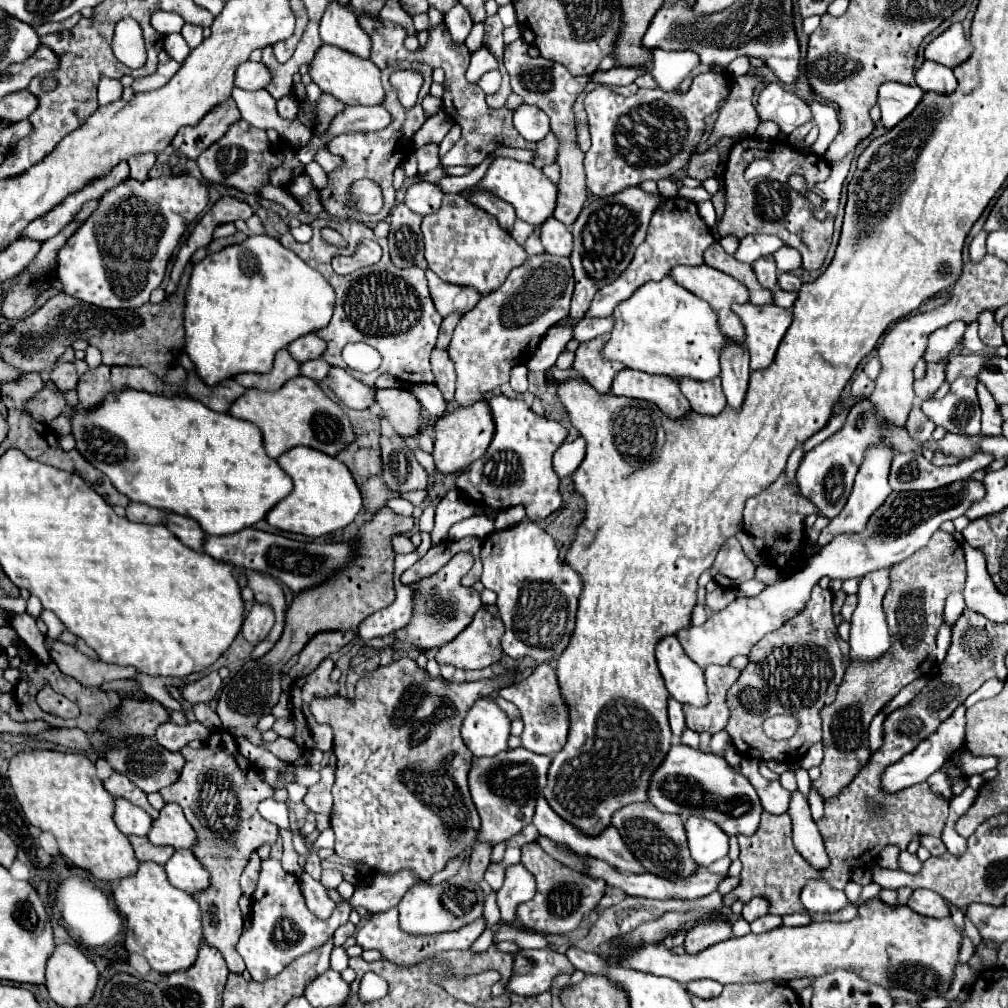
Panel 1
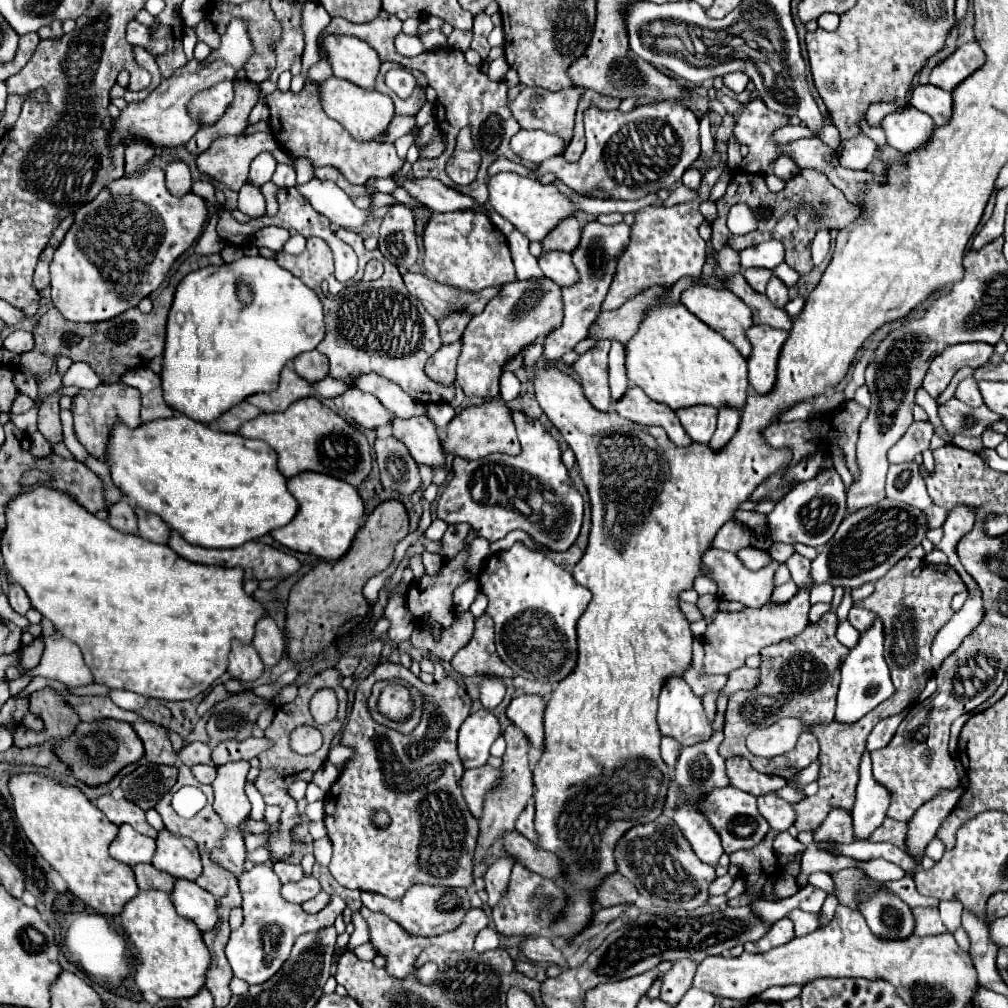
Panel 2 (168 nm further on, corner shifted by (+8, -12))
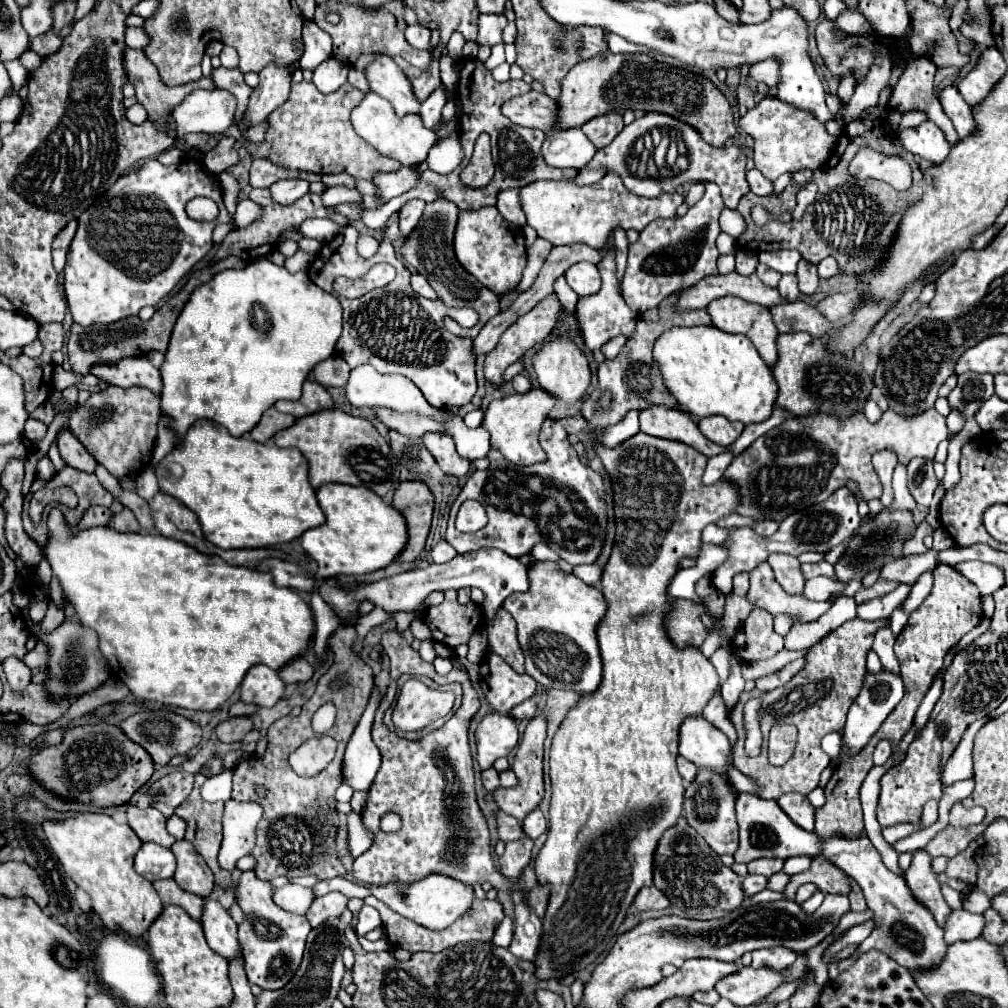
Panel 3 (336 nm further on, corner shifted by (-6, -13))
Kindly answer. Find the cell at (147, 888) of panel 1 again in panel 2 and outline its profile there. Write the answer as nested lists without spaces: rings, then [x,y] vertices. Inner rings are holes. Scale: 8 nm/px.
[[[161,890],[137,892],[137,896],[131,898],[123,906],[119,918],[121,918],[121,926],[125,930],[125,936],[135,950],[137,964],[133,964],[133,968],[135,968],[133,978],[135,978],[141,992],[151,990],[161,998],[189,998],[189,996],[195,996],[203,988],[205,972],[209,968],[209,958],[211,958],[209,950],[201,938],[201,930],[197,928],[197,924],[193,924],[191,920],[185,920],[183,916],[179,916],[175,912],[173,902],[171,902],[167,892],[161,892]]]

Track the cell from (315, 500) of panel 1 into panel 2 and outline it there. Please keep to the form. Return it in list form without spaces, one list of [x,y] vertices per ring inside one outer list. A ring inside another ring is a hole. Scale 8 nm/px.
[[[303,472],[301,476],[287,478],[287,490],[297,498],[299,510],[287,526],[273,530],[271,536],[291,550],[315,554],[325,560],[339,560],[349,550],[365,512],[357,488],[321,472]]]

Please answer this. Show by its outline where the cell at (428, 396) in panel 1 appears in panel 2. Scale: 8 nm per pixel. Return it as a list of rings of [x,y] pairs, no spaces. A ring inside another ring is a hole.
[[[441,402],[441,404],[427,404],[427,412],[425,416],[441,430],[445,430],[445,426],[449,424],[449,420],[455,416],[455,410],[447,404],[447,402]]]

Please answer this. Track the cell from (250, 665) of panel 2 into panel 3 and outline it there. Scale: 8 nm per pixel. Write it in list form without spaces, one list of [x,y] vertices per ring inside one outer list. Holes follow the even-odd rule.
[[[255,665],[247,671],[241,683],[241,701],[261,707],[273,707],[285,693],[285,683],[265,665]]]

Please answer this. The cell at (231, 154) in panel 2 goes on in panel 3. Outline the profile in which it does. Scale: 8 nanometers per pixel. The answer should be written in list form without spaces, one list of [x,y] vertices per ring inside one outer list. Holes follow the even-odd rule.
[[[253,159],[251,165],[251,187],[269,187],[279,179],[305,179],[309,183],[313,181],[321,181],[321,175],[315,173],[307,173],[307,171],[289,171],[283,167],[273,165],[267,159]]]

